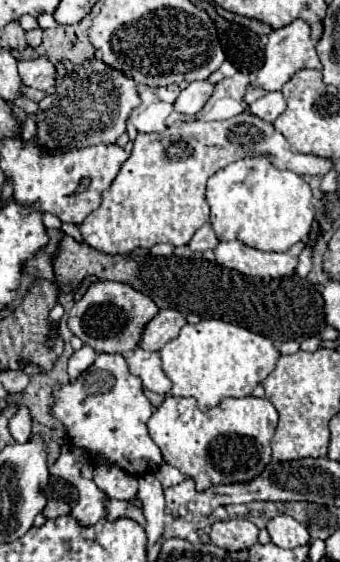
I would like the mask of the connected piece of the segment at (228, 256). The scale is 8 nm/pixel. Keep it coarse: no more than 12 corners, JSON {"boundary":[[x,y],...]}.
{"boundary":[[218,243],[222,267],[258,279],[294,275],[300,245],[286,253]]}

